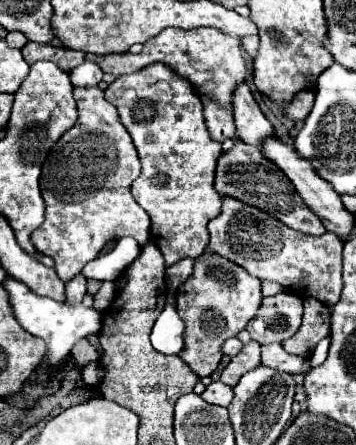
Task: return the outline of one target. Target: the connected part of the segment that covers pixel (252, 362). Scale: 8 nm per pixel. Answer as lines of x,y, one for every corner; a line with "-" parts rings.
257,342
245,344
245,348
237,356
233,356
229,366
223,370
221,382
233,388
245,372
249,372
249,370
253,370
253,368
257,368
261,364
261,356
259,354
261,352
259,352
259,344

